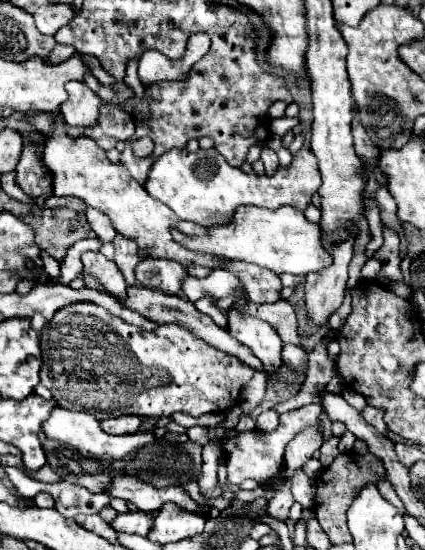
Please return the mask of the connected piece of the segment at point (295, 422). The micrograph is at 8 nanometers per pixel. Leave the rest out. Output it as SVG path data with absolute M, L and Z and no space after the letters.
M316 404L304 406L286 414L280 414L280 424L274 432L262 432L262 430L248 430L248 432L236 432L230 436L224 436L220 440L220 446L226 454L226 468L228 468L228 480L232 484L240 484L246 478L256 480L260 486L268 486L284 468L284 448L286 444L306 426L312 426L318 422L318 416L324 410Z

